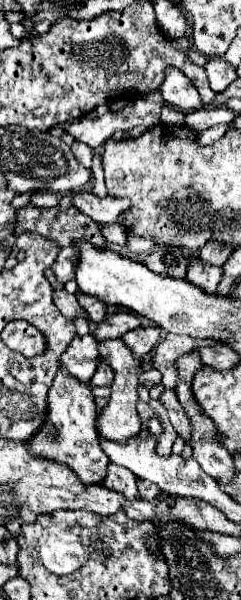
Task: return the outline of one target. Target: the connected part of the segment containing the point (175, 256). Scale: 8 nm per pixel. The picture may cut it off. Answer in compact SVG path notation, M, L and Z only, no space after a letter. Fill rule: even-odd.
M157 247L153 249L147 259L143 261L143 265L159 275L167 275L167 277L185 277L185 267L187 267L187 259L179 249L173 247Z

